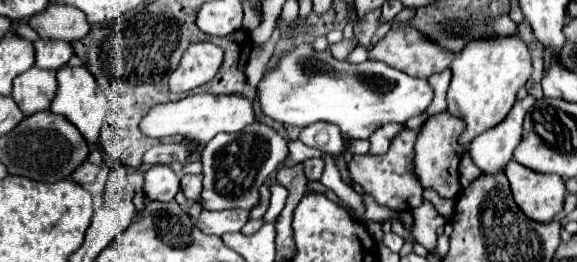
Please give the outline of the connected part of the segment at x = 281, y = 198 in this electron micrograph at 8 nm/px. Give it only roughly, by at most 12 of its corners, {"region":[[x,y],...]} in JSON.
{"region":[[271,185],[271,205],[265,221],[273,221],[283,211],[289,195],[287,187]]}

